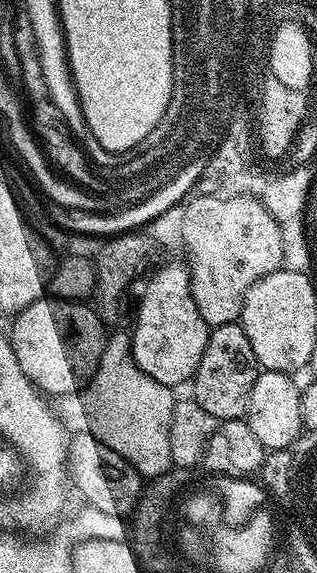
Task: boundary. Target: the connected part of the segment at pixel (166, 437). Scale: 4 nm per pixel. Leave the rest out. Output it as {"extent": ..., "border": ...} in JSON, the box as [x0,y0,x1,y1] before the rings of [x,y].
{"extent":[84,331,174,479],"border":[[[116,331],[104,342],[104,354],[96,368],[92,380],[84,386],[84,421],[87,432],[94,434],[110,451],[114,451],[124,461],[128,461],[140,473],[141,478],[151,479],[173,468],[170,455],[170,415],[174,404],[173,390],[158,383],[138,367],[132,354],[132,338],[127,332]]]}

